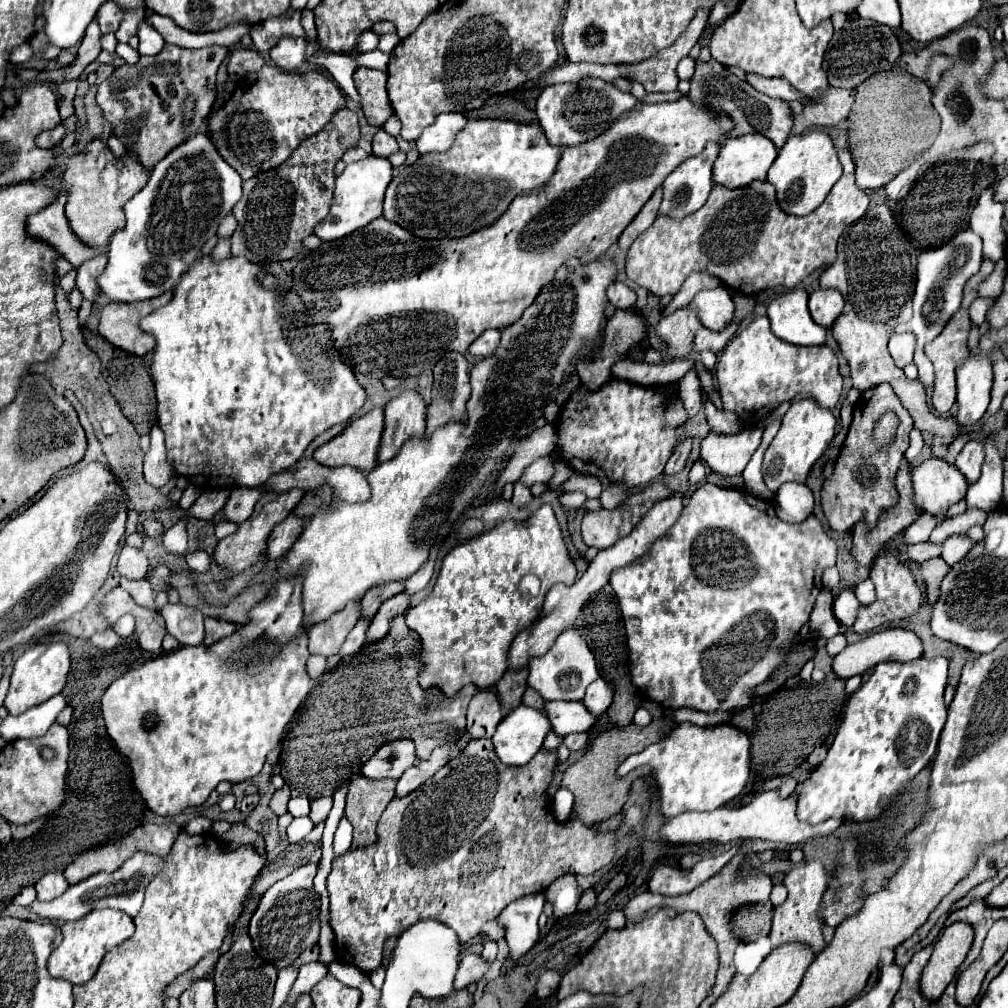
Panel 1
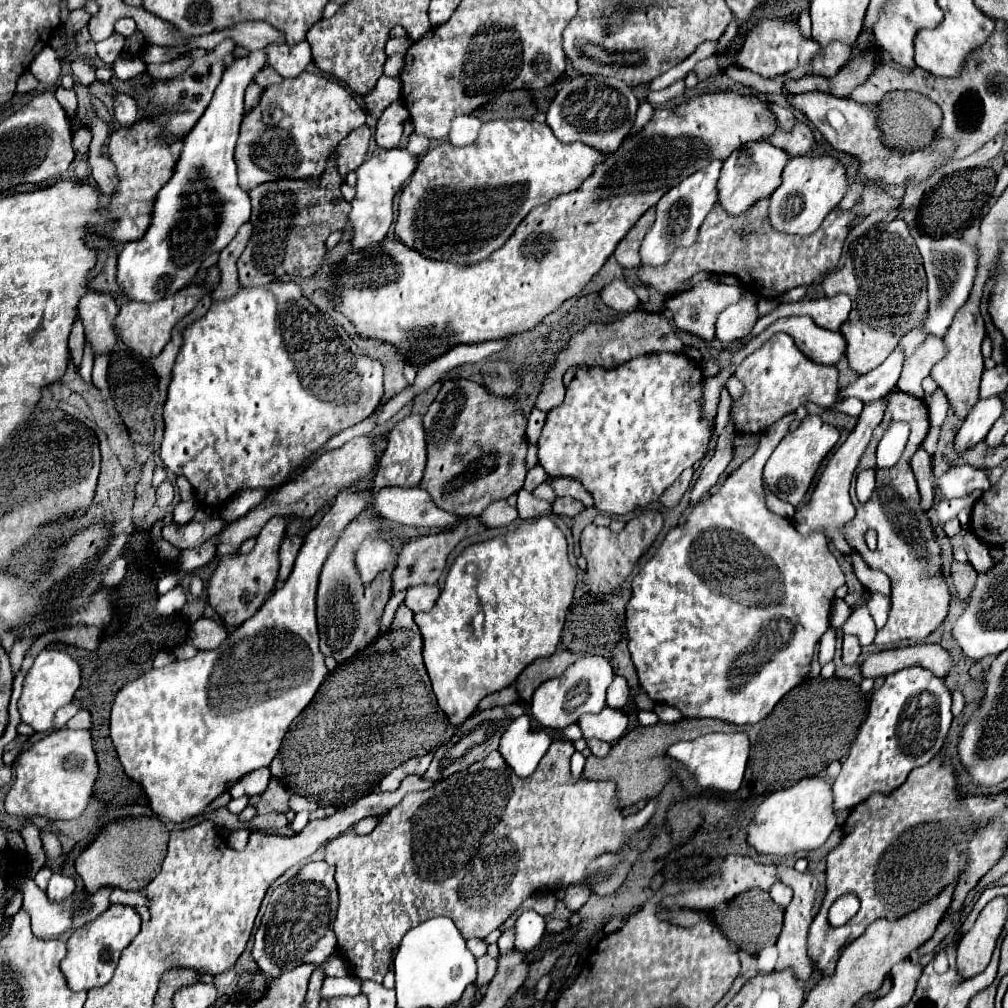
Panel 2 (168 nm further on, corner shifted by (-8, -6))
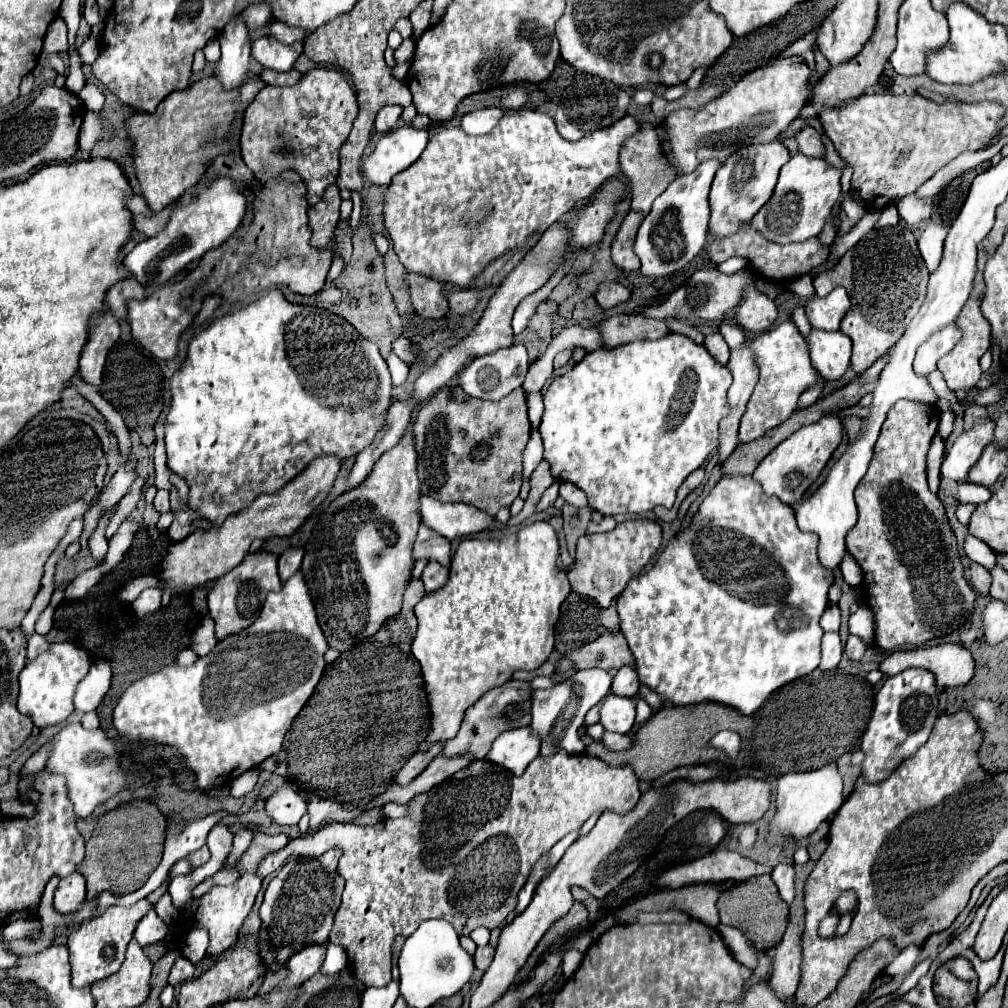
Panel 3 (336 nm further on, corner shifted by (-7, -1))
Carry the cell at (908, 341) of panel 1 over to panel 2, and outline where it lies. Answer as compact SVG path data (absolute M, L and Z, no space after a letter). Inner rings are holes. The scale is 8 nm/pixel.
M929 335L915 351L911 357L905 359L903 363L903 371L901 371L901 377L899 377L899 383L897 383L897 389L905 391L905 393L911 393L915 397L923 397L923 389L921 389L921 381L929 375L931 367L943 357L945 353L945 345L943 345L943 339L935 337L935 335Z

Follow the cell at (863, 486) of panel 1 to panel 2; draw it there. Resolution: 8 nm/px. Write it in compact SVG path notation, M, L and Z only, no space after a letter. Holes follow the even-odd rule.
M903 391L891 393L889 403L885 407L883 421L875 427L875 433L873 433L873 437L871 437L857 469L855 469L855 475L859 471L865 471L865 469L875 469L877 485L873 489L873 497L867 503L861 505L857 501L857 495L855 495L855 481L851 483L851 499L853 499L853 505L857 507L857 515L855 515L855 519L851 519L841 529L841 533L843 533L845 541L851 545L851 549L859 551L861 557L865 559L865 563L871 569L879 569L891 579L889 619L887 619L885 627L877 631L875 641L873 641L879 649L885 647L887 643L895 643L895 641L901 641L901 639L925 639L945 619L947 605L949 605L949 599L951 599L947 583L941 575L939 545L935 541L935 533L931 529L931 523L929 523L925 511L921 511L917 483L915 483L913 471L909 467L909 461L911 461L913 453L921 447L921 443L927 435L927 429L929 429L929 419L927 419L925 403L917 397L913 397L913 395L903 393ZM893 419L907 421L909 427L911 427L911 435L909 435L907 447L905 447L901 459L899 459L899 463L893 465L891 469L879 469L875 465L875 449L877 449L877 443L879 443L881 435L885 433L887 425ZM867 529L877 531L877 549L875 551L869 551L867 545L865 545L863 535L865 535Z

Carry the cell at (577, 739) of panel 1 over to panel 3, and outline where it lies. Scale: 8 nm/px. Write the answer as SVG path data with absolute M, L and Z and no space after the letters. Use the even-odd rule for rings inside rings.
M606 732L602 738L602 744L606 744L606 748L610 748L610 750L628 750L634 746L634 738L630 734Z

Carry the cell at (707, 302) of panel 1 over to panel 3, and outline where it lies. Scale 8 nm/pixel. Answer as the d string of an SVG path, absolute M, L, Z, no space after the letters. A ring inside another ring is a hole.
M750 282L748 288L744 290L742 302L736 310L736 320L748 332L754 332L754 334L766 332L772 326L772 322L776 320L776 302L764 294L760 294L754 288L754 282Z

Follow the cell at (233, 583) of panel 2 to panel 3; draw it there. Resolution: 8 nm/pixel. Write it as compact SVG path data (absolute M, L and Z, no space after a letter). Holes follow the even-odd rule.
M258 552L258 554L248 554L242 564L238 564L232 572L222 576L212 592L208 594L208 608L210 608L210 618L216 624L216 638L224 640L226 636L238 634L254 620L258 618L258 612L262 610L262 604L266 600L266 594L270 590L280 590L282 582L278 578L278 556L268 554L268 552Z

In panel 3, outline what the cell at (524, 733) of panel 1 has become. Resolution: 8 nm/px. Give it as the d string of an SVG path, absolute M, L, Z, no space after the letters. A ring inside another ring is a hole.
M530 726L502 732L492 742L492 748L484 760L500 764L502 768L510 770L512 774L522 776L524 770L528 768L528 764L538 756L538 750L540 750L538 748L540 742L530 734L532 734Z

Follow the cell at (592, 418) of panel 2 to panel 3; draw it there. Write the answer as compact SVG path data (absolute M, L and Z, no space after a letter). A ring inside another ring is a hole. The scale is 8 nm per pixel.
M670 332L662 340L634 340L634 342L610 348L610 350L606 350L602 346L594 352L588 352L582 362L578 362L566 374L554 378L554 382L548 386L548 390L544 394L544 414L542 414L542 422L538 428L542 434L542 440L544 440L544 460L550 462L552 476L558 482L576 484L580 490L584 490L588 504L604 516L644 514L658 504L664 508L672 508L672 504L676 500L676 490L688 478L688 474L698 470L704 464L704 460L708 460L712 454L718 452L720 420L722 420L722 416L726 416L726 392L728 392L730 384L732 384L730 368L722 366L718 360L714 360L702 344L696 344L694 340L690 340L688 336L682 336L682 334Z

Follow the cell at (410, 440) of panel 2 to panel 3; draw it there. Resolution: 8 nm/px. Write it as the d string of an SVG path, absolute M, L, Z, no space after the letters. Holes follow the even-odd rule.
M406 432L398 442L398 446L388 450L374 464L370 476L366 478L366 484L350 488L350 492L344 492L342 496L334 498L328 506L322 508L320 518L312 530L312 536L304 546L304 560L300 570L308 584L308 592L312 596L318 614L318 624L332 648L340 652L350 650L362 638L370 638L372 634L376 634L378 628L388 618L400 612L402 594L414 570L414 558L412 558L414 536L418 534L418 526L422 520L418 516L418 496L420 496L420 482L416 472L414 436Z

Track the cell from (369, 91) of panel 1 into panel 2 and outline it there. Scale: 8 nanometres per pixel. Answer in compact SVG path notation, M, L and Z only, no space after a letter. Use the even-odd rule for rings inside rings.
M381 75L379 81L375 83L375 91L365 95L365 105L367 105L367 113L375 119L381 117L381 113L393 103L401 99L401 81Z

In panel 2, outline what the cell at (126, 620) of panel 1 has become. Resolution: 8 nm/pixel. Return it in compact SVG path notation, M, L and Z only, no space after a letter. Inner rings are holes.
M177 585L173 591L161 595L153 607L153 617L159 615L171 615L175 611L179 611L185 605L185 593L181 589L181 585Z

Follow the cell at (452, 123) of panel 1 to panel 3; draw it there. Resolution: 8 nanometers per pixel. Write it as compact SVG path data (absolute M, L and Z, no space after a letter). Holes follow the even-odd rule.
M480 108L480 110L474 110L470 114L466 114L462 118L462 124L460 128L466 132L466 134L486 134L486 132L492 132L492 128L498 126L500 118L504 116L504 110L502 108Z

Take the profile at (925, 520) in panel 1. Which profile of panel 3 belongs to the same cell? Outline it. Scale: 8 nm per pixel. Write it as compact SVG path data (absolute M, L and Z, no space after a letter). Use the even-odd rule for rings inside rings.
M960 484L958 486L958 492L956 492L956 500L958 502L972 502L972 504L980 504L980 502L986 502L990 500L990 490L986 486L980 486L980 484Z

